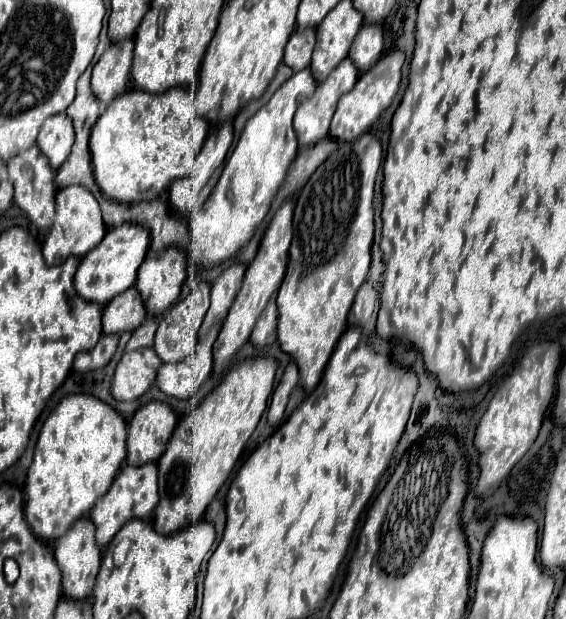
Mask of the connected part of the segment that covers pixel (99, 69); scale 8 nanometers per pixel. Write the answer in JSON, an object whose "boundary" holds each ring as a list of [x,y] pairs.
{"boundary":[[[122,40],[112,44],[94,64],[92,92],[102,102],[102,106],[108,106],[108,102],[126,92],[132,54],[134,54],[134,42]]]}

